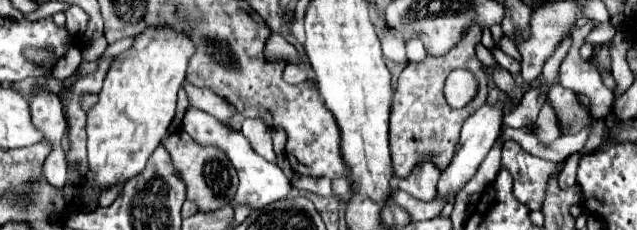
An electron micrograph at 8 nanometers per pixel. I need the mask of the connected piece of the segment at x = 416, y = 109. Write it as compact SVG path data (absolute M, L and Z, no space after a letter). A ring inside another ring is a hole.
M478 25L470 27L470 31L464 33L462 41L448 51L444 57L426 57L422 63L408 63L398 79L396 91L394 91L394 103L392 103L392 115L390 115L390 151L392 151L392 167L396 177L406 177L418 163L434 163L440 171L444 171L450 165L450 159L454 157L454 147L460 139L460 129L466 117L470 117L480 105L486 103L488 95L488 73L484 71L482 63L476 57L476 45L480 43L482 31ZM452 69L468 69L478 79L478 95L468 103L464 109L452 109L446 105L442 87L446 81L446 73Z

